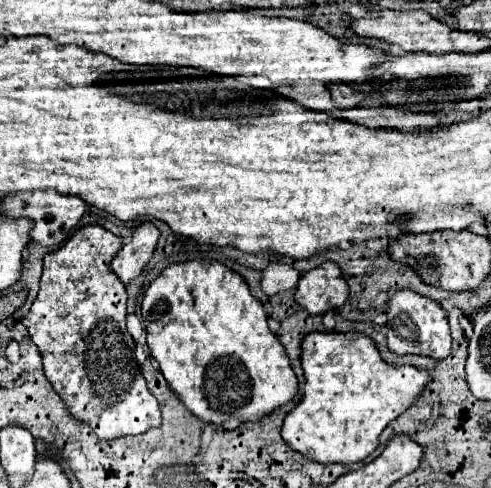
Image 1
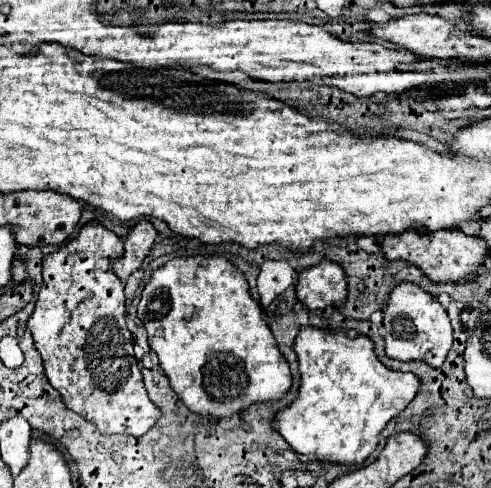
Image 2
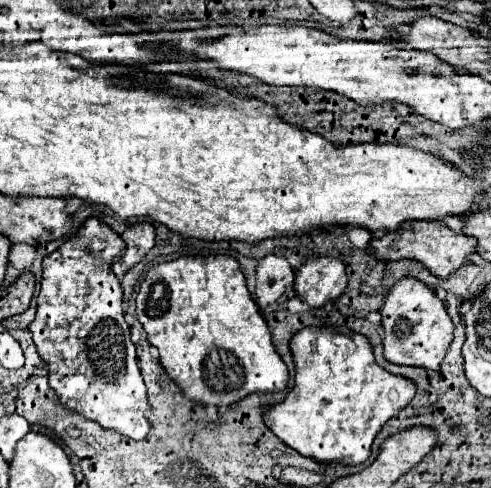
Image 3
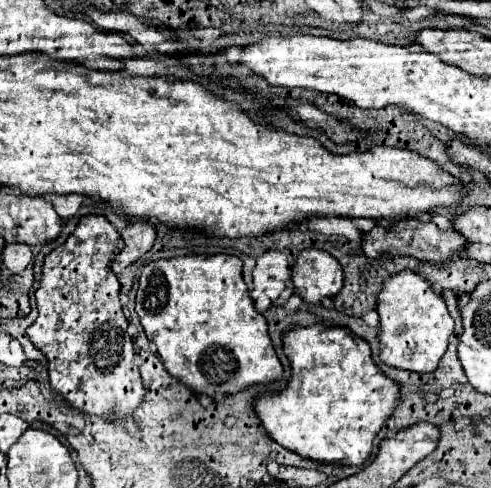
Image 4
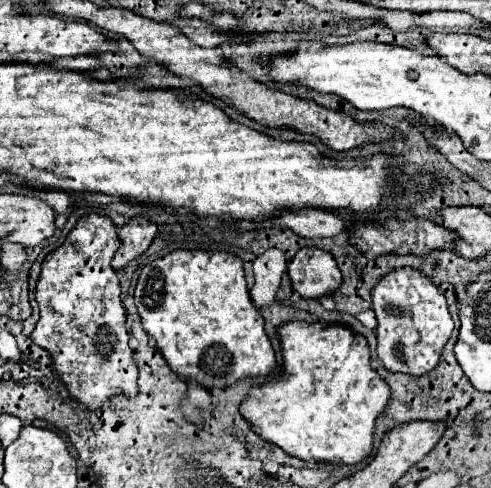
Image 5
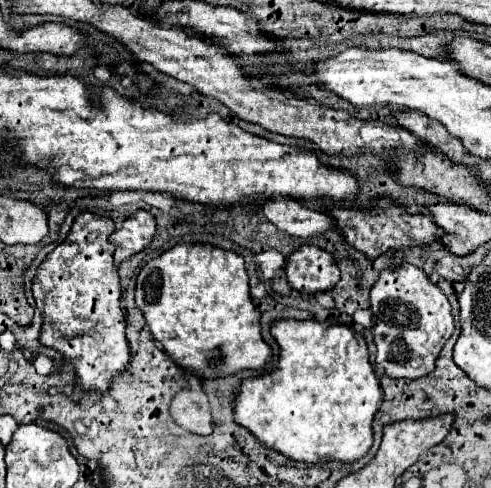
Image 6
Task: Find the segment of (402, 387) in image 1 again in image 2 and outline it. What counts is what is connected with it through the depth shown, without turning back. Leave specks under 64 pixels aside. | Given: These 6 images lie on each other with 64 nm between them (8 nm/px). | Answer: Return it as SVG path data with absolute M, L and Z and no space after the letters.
M306 326L294 340L298 356L300 386L298 396L274 418L274 430L292 446L294 452L312 456L318 462L362 464L378 444L384 426L398 416L416 396L420 380L412 372L388 370L374 354L374 342L356 330L322 330Z

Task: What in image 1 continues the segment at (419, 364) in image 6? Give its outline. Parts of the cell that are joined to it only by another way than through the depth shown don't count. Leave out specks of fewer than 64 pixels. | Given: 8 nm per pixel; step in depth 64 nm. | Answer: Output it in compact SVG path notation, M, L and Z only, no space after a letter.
M398 290L388 302L386 316L388 316L386 338L388 338L390 352L398 356L420 354L434 360L444 360L444 356L450 354L452 336L450 336L448 318L446 318L444 308L436 300L412 290Z

